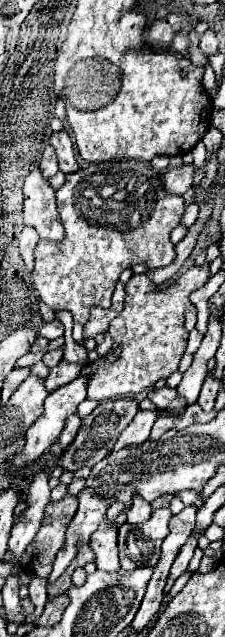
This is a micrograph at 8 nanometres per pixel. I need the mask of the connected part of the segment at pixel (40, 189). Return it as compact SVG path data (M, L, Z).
M36 167L24 179L24 221L34 227L42 239L60 241L64 231L56 211L54 189L50 181Z

